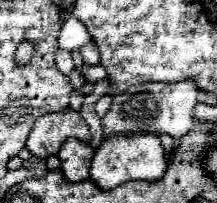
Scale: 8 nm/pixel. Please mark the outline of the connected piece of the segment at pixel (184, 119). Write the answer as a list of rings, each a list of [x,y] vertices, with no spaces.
[[[181,80],[177,84],[155,82],[155,84],[139,84],[131,86],[121,94],[113,96],[111,108],[107,116],[101,120],[103,124],[103,138],[113,132],[153,132],[153,134],[169,134],[173,138],[181,138],[191,130],[193,124],[193,108],[197,104],[197,82]]]

